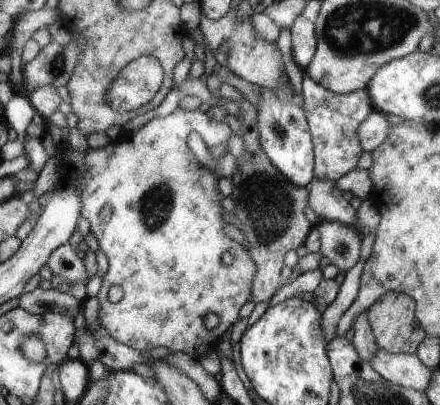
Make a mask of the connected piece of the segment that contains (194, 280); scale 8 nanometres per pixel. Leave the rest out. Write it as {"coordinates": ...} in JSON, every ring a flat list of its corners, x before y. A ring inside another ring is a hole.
{"coordinates":[[176,108,167,116,156,116,153,120,143,125,135,134,124,134,117,140,110,141,109,144,103,147,73,147,68,150,69,163,67,167,62,168,63,180,65,182,77,182,79,184,79,194,81,195,82,204,80,210,81,217,85,217,91,223,91,231,98,241,99,248,104,251,109,261,108,273,106,273,106,276,102,280,102,286,97,294,97,298,99,299,101,307,101,327,116,341,129,345,141,351,143,354,154,349,154,347,166,347,170,352,182,352,183,354,191,355,194,359,200,360,202,357,206,357,211,353,212,349,216,347,216,339,220,339,234,323,239,321,238,317,240,317,240,315,238,315,238,313,240,313,242,306,246,302,251,301,257,265,245,247,238,245,232,237,226,235,226,231,224,231,224,219,222,219,224,211,222,211,222,207,220,207,222,193,218,191,220,175,196,159,196,156,189,148,188,142,188,139,192,135,198,135,202,137,206,147,209,147,211,151,215,151,216,155,220,157,227,154,226,145,228,145,228,139,234,136,234,134,225,119,216,120,211,117,208,112,201,111,198,108,195,110],[105,205,112,206,112,216,108,223,104,223,100,219,100,211,102,211],[226,251,230,251,230,253,234,254,235,259,232,265,224,265,222,261,220,261,222,253,226,253],[112,285,120,285,122,291,124,291,122,300,118,303,112,303,108,300,108,289,110,289],[208,313,216,313,216,329,206,329,206,327,204,327,204,317,206,317]]}

